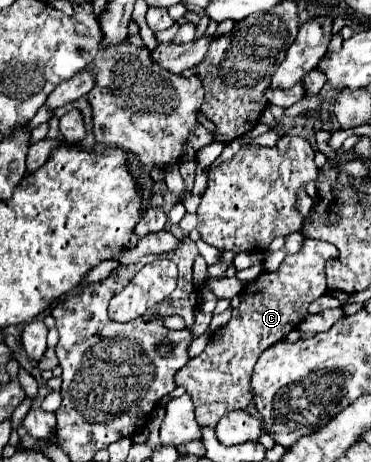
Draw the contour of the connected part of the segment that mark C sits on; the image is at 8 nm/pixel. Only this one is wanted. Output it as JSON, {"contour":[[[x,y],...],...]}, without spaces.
{"contour":[[[305,239],[303,247],[295,255],[287,255],[275,273],[261,273],[253,283],[247,283],[241,293],[241,305],[233,311],[231,321],[217,329],[217,337],[211,337],[201,355],[189,359],[189,363],[175,373],[177,387],[183,387],[193,403],[195,417],[201,427],[215,429],[217,421],[235,409],[245,409],[253,401],[251,373],[261,351],[275,341],[297,329],[309,317],[309,303],[328,290],[325,285],[325,263],[337,259],[335,245],[317,239]]]}

